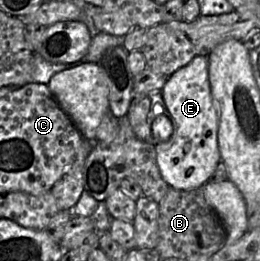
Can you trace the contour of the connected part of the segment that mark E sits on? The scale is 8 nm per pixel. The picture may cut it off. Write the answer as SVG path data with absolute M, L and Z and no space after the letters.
M207 55L194 57L171 74L161 93L166 115L172 121L170 139L158 142L156 159L163 179L171 188L193 190L203 187L213 175L221 154L218 144L219 117L211 93Z

